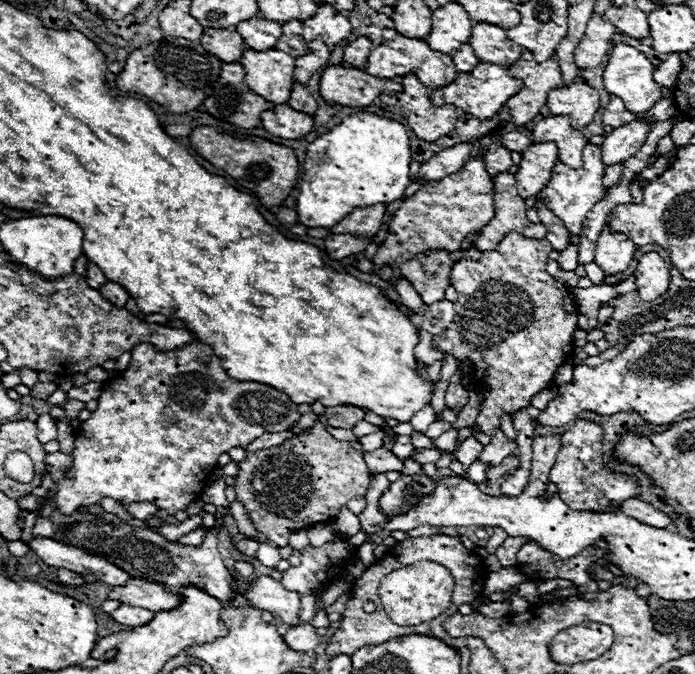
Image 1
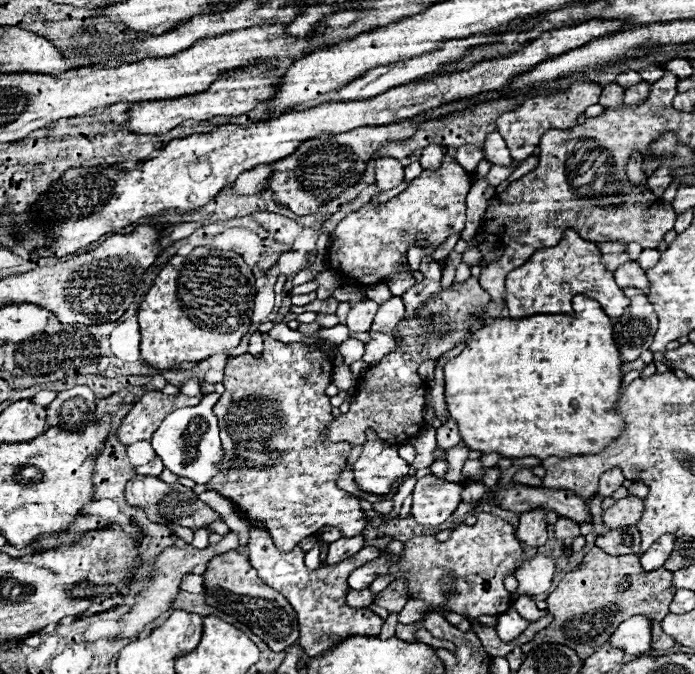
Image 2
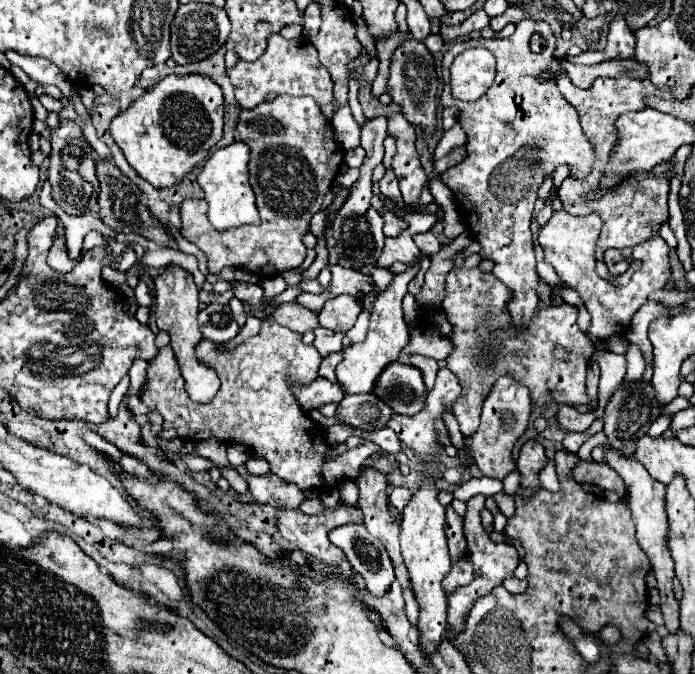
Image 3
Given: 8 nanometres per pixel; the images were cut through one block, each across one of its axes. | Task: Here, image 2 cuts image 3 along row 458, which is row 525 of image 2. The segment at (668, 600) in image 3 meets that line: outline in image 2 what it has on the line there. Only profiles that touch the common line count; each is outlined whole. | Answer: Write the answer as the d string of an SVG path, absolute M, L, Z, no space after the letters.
M628 496L618 500L610 510L602 514L602 520L608 528L620 528L620 526L638 526L644 514L644 502L636 496Z

